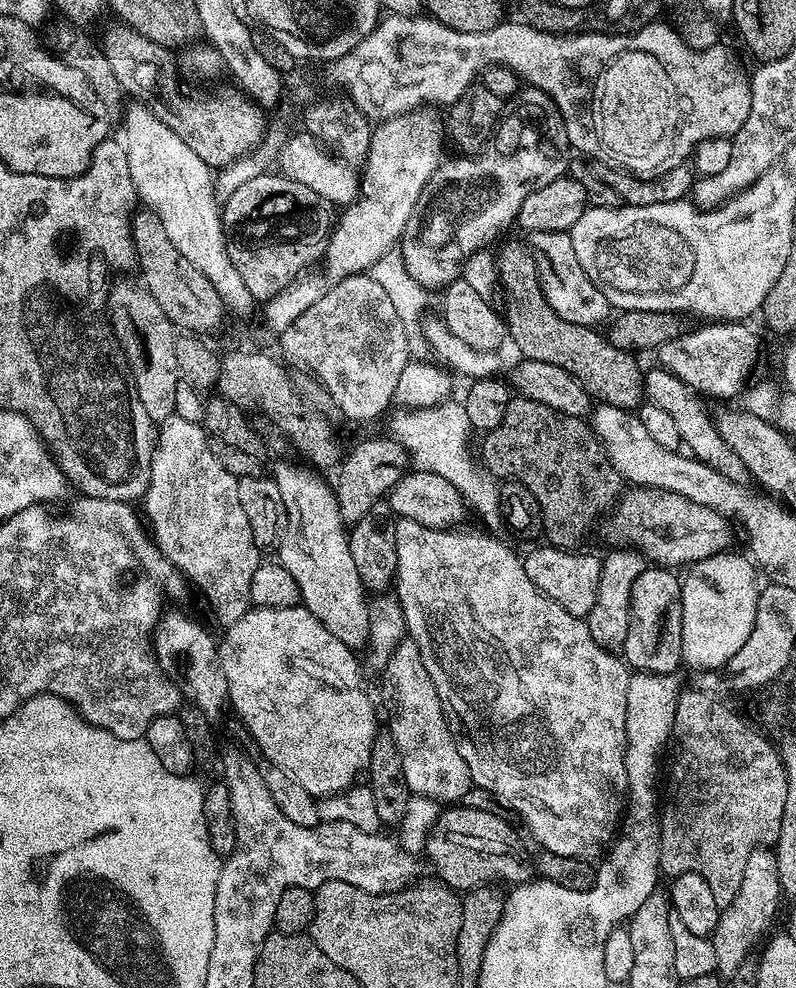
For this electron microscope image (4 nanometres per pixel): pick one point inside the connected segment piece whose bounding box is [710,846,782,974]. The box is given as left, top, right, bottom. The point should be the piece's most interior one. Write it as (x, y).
(741, 924)

